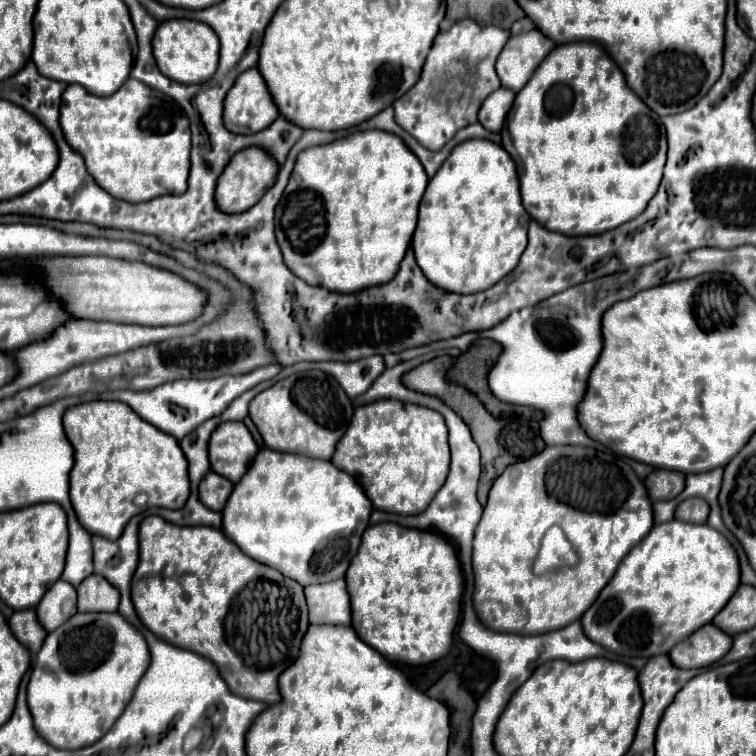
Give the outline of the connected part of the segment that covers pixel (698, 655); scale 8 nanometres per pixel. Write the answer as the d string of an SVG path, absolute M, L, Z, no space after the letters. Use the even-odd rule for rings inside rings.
M712 623L700 627L696 633L680 641L670 653L670 661L680 669L700 669L722 659L732 647L732 637Z

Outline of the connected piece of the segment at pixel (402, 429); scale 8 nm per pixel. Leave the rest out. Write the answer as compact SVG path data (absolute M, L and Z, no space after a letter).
M390 399L360 405L336 445L332 463L362 485L374 509L398 515L422 513L444 485L450 467L444 417L432 409Z

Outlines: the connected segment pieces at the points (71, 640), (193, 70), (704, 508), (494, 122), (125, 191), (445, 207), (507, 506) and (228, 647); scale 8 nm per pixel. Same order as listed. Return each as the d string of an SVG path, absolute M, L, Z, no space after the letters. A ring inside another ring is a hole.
M76 613L60 629L46 635L46 643L36 655L36 665L28 683L28 709L38 735L56 749L82 749L94 745L128 705L140 677L150 665L144 637L120 613Z
M170 19L158 25L152 39L152 49L156 65L162 75L166 75L172 81L190 85L190 83L204 83L208 81L208 77L214 75L218 65L220 45L216 33L206 23L188 21L188 19Z
M692 497L692 499L684 499L674 513L674 519L678 521L692 521L692 523L704 523L708 517L708 503L700 497Z
M496 89L480 107L480 113L478 113L478 121L484 129L492 131L492 133L498 133L504 125L504 119L512 107L512 101L514 101L514 93L510 89Z
M128 79L108 97L96 97L80 85L68 85L62 93L60 127L68 145L84 157L88 173L112 197L128 203L144 203L186 191L190 127L180 107L168 95L136 79Z
M468 139L454 147L450 157L428 181L426 193L420 201L418 227L412 239L414 257L432 285L460 295L478 293L492 287L518 265L520 255L526 249L528 223L530 215L520 201L518 175L512 157L488 139Z
M556 445L556 447L546 447L542 453L526 459L526 461L518 461L514 465L508 465L506 471L494 481L490 495L488 495L488 503L484 507L484 515L476 527L474 533L474 551L472 551L472 569L474 569L474 595L472 595L472 603L474 603L474 611L480 617L480 623L486 625L492 631L504 631L504 633L518 633L518 635L536 635L536 633L548 633L552 629L562 629L564 625L580 619L584 615L584 611L596 601L596 597L600 595L600 591L604 589L604 585L612 579L612 575L616 573L620 561L626 557L626 553L642 541L642 537L652 529L654 519L652 519L652 501L648 499L648 493L644 489L644 483L636 477L636 473L632 471L632 467L618 455L614 455L612 451L598 451L592 447L572 447L572 445ZM558 525L562 527L562 531L566 533L566 537L570 539L570 543L574 545L576 553L580 555L578 565L568 567L568 569L558 569L558 571L550 571L546 575L534 575L532 573L532 563L534 557L540 549L540 541L544 537L544 533L552 527Z
M150 515L140 523L140 561L132 577L132 603L142 625L162 641L188 649L212 661L230 691L244 699L278 703L278 675L298 657L300 641L308 629L304 589L272 567L244 555L220 529L180 527Z

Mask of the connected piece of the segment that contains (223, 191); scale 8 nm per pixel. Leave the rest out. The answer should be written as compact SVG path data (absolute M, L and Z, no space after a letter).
M260 147L244 149L236 153L222 171L222 175L218 177L216 209L220 209L222 213L244 213L246 209L254 207L256 201L260 201L262 195L276 183L276 175L278 175L276 171L278 171L276 161Z

